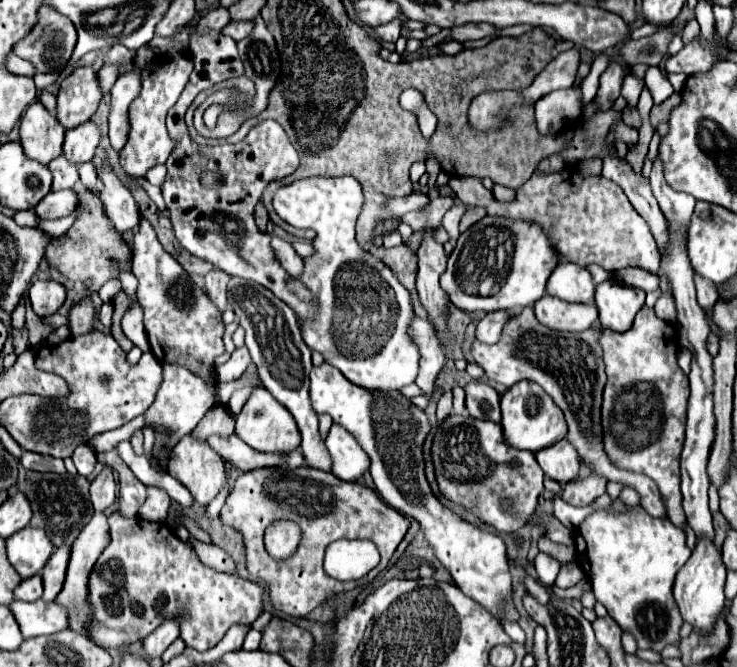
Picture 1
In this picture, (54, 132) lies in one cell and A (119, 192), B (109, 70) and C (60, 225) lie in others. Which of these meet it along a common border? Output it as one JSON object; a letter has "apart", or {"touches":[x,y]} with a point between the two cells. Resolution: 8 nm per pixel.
{"A":"apart","B":"apart","C":"apart"}

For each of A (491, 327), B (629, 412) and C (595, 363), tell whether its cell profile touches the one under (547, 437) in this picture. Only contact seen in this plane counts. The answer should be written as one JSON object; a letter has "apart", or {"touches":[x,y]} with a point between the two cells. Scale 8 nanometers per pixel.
{"A":"apart","B":"apart","C":{"touches":[550,397]}}

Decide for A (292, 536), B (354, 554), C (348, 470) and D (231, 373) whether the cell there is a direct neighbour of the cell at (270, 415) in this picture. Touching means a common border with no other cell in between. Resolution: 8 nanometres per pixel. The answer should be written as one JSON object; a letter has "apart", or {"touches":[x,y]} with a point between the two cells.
{"A":"apart","B":"apart","C":"apart","D":"apart"}

